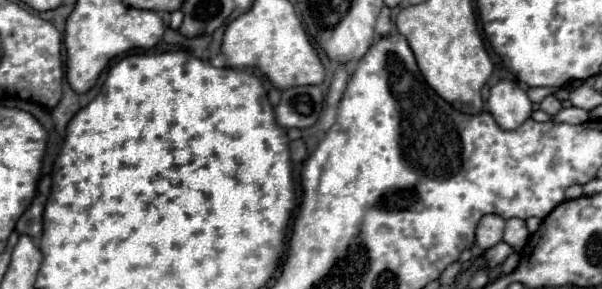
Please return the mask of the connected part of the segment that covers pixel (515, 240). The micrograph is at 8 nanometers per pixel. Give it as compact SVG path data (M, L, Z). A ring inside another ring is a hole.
M508 219L506 221L506 229L504 229L504 241L516 251L520 253L528 241L530 233L526 229L524 219Z

